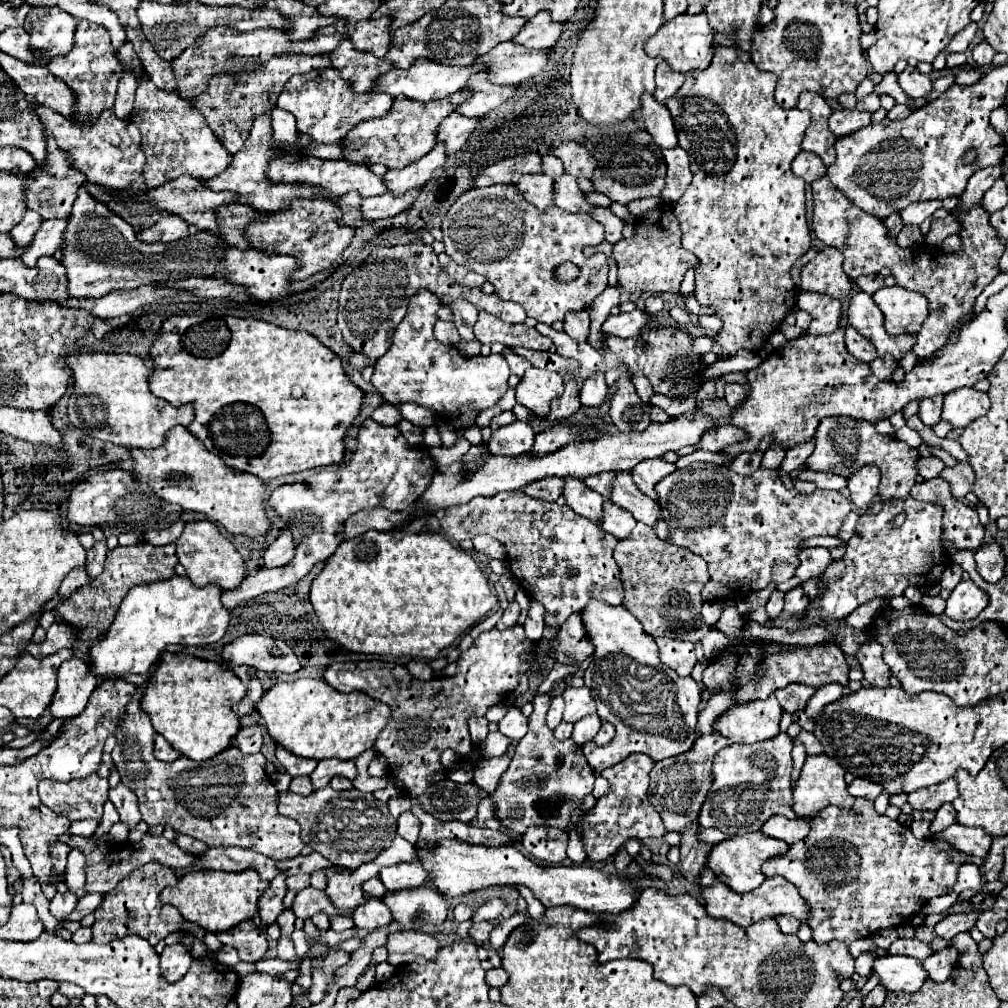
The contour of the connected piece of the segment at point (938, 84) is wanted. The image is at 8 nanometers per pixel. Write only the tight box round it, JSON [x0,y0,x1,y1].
[926,74,955,101]

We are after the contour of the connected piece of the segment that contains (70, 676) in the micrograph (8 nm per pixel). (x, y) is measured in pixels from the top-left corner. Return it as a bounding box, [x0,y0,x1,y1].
[50,657,98,719]

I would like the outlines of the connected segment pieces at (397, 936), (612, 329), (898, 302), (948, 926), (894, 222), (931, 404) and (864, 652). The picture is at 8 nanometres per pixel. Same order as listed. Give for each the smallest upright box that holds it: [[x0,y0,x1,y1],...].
[[388,931,440,965],[602,309,652,337],[874,285,928,335],[934,893,988,939],[884,213,904,237],[918,397,944,427],[856,641,892,687]]

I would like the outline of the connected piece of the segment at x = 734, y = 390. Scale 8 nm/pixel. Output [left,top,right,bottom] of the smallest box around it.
[724,383,746,407]

